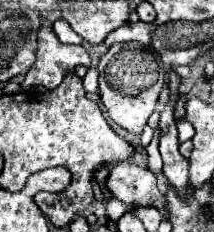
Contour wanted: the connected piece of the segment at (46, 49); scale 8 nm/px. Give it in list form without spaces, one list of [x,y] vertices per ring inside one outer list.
[[[44,22],[38,32],[38,52],[36,62],[28,70],[26,80],[22,82],[22,90],[30,90],[32,86],[44,86],[48,90],[60,86],[66,74],[74,72],[76,66],[90,68],[90,56],[82,46],[60,44],[56,34],[52,32],[52,24]]]

